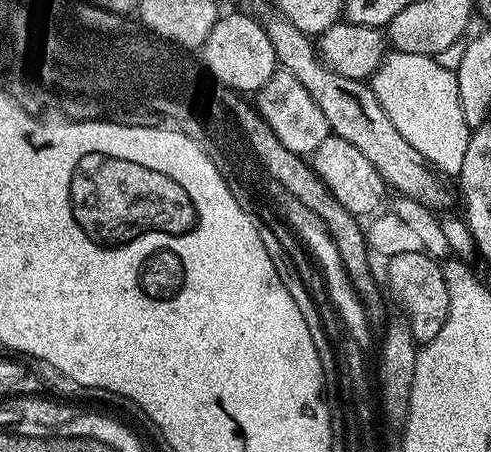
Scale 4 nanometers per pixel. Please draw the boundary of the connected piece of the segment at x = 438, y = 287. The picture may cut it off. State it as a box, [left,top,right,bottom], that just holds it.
[386,250,450,344]

